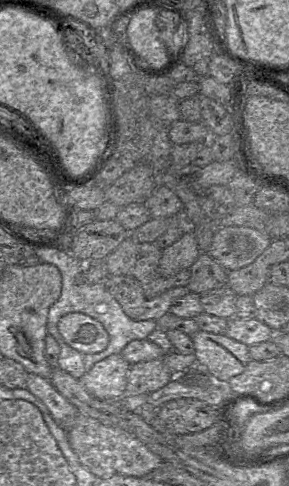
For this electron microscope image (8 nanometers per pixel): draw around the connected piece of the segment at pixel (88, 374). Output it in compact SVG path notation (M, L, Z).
M120 353L96 362L79 379L88 393L101 400L116 400L126 393L130 364Z

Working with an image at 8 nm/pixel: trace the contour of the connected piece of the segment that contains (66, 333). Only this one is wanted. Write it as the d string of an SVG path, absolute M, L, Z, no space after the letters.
M68 313L60 318L57 327L63 340L82 354L98 353L108 346L106 329L87 314Z

